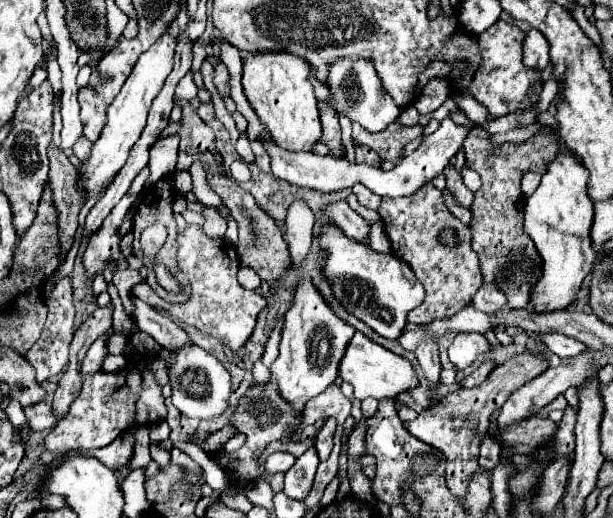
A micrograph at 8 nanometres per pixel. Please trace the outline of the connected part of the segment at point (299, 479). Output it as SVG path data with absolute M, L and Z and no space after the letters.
M311 446L311 448L307 448L305 454L301 454L297 458L295 466L285 472L285 488L283 488L283 492L293 500L305 500L311 486L313 486L317 464L319 464L317 450Z

